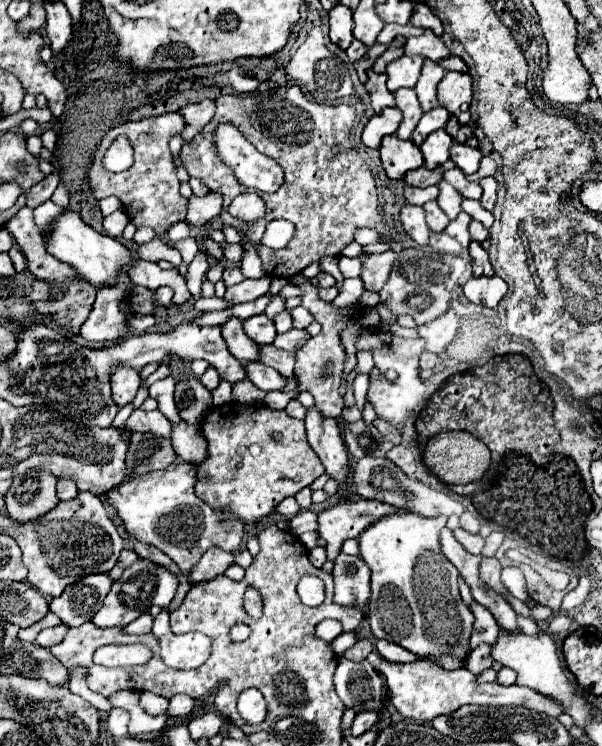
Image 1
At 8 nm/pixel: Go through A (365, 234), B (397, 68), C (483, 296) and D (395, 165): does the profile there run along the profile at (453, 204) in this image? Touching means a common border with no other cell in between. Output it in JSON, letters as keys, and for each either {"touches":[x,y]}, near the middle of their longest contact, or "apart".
{"A":"apart","B":"apart","C":"apart","D":"apart"}

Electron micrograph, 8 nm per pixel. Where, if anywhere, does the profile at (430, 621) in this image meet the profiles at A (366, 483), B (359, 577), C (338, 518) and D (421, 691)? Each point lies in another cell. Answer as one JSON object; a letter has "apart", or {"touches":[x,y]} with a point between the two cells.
{"A":{"touches":[426,516]},"B":{"touches":[369,580]},"C":{"touches":[378,521]},"D":{"touches":[424,658]}}

